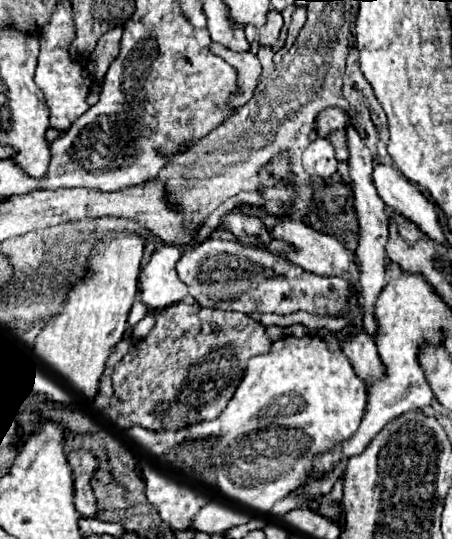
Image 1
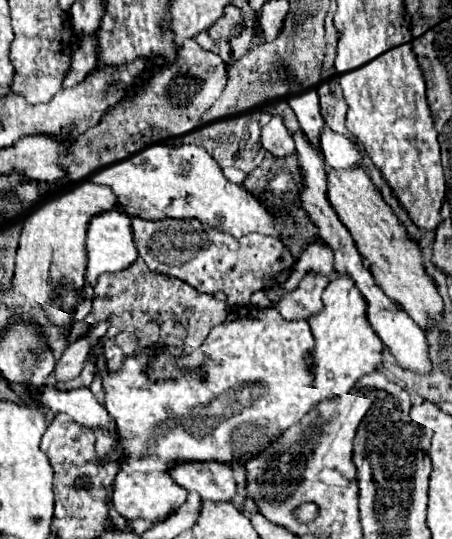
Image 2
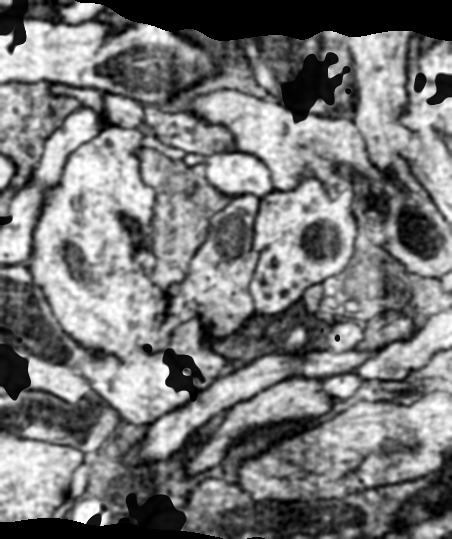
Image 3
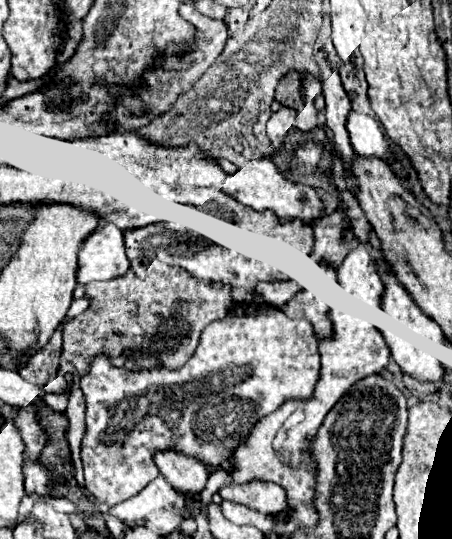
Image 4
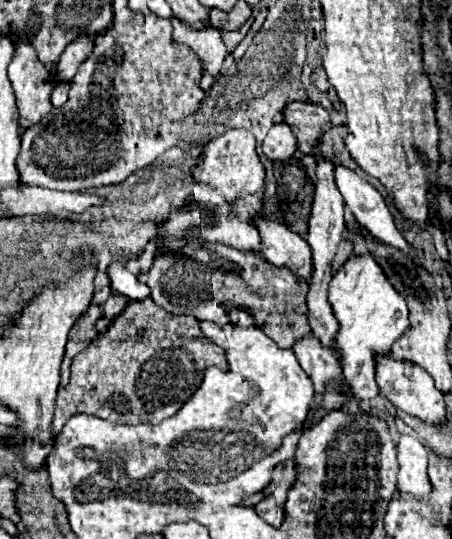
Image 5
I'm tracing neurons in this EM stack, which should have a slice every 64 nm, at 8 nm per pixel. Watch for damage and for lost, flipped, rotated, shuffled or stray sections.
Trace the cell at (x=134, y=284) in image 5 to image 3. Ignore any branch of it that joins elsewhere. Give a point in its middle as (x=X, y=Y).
(x=232, y=175)

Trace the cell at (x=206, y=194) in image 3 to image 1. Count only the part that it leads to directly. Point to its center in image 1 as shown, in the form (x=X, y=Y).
(x=186, y=370)

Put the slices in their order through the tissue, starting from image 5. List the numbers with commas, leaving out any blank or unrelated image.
5, 1, 4, 2, 3

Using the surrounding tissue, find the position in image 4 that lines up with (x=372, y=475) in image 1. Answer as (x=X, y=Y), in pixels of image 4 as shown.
(x=328, y=444)

